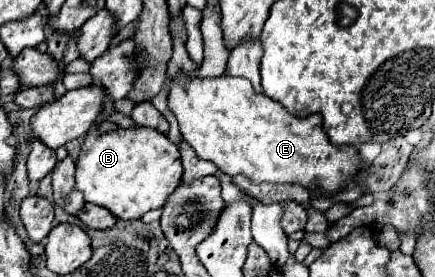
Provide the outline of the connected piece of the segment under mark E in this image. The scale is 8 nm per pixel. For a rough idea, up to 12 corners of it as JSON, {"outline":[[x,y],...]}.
{"outline":[[242,77],[172,81],[200,159],[252,183],[338,193],[364,167],[322,115]]}

